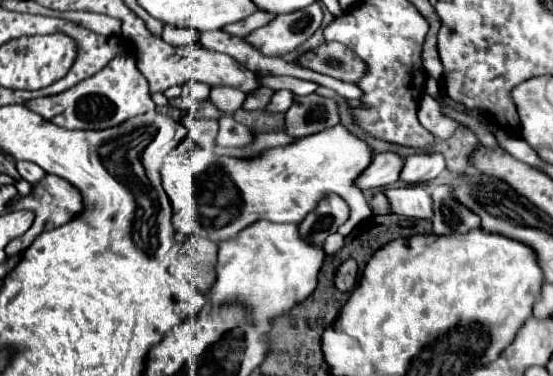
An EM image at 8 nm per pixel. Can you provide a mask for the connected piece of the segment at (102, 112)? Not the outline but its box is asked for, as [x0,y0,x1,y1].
[24,56,156,130]

